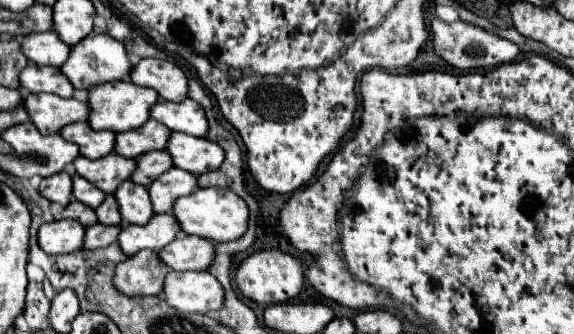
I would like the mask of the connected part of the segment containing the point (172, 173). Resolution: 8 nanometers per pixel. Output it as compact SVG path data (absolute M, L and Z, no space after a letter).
M170 168L158 180L154 180L148 188L154 212L170 212L172 204L180 196L188 196L198 188L198 180L194 174L184 172L182 168Z

